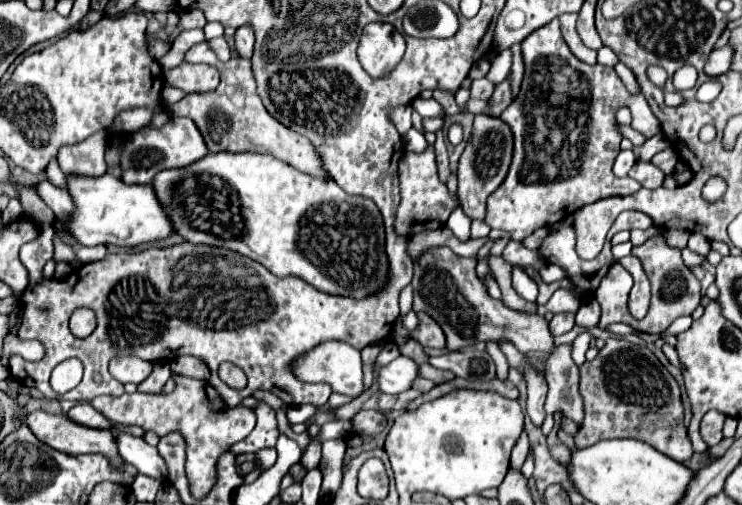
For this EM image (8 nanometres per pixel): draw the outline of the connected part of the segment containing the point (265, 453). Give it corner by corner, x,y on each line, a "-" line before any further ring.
263,448
263,450
259,450
255,456
257,456
257,466
255,466
253,472
249,472
249,474
245,476
245,484
253,482
265,468
271,468
271,466
275,464
275,460
277,460
275,448

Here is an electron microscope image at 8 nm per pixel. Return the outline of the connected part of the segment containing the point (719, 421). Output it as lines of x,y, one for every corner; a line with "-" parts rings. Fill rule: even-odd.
711,410
703,416
703,422
701,422
701,436
703,440
707,442
707,446
715,446
721,442
723,434
723,422
725,422
725,416
717,410

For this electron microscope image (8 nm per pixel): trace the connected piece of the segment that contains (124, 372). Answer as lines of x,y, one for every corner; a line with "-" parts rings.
115,356
109,362
109,370
123,384
127,382
141,384
151,372
151,362
145,362
137,356

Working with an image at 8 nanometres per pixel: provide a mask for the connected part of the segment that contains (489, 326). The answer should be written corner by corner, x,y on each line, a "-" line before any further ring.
435,248
435,250
427,252
425,256
421,256
421,260
415,262
415,276
411,282
413,284
413,310
423,310
433,320
437,320
437,324
445,332
447,350
461,350
461,348
473,346
477,342
487,342
487,340
497,342
499,338
507,338
517,348
521,348
521,352
525,352
525,354
527,352
551,352
555,342
553,342
553,334
549,332
549,324
547,324
545,316
515,312
515,310
507,308
503,302
493,300
487,294
485,284
477,278
475,266
477,266
477,256
463,258
463,262
461,262
461,258
449,248

